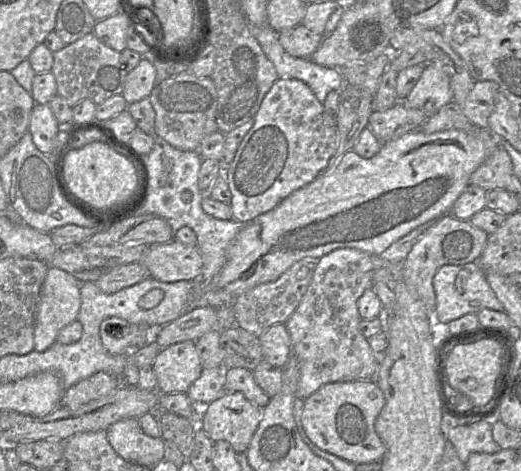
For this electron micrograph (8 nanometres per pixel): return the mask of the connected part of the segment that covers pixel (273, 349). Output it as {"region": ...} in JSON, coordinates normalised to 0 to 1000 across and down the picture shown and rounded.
{"region":[[[545,688],[516,694],[499,715],[505,762],[532,781],[543,781],[559,754],[559,724]]]}

